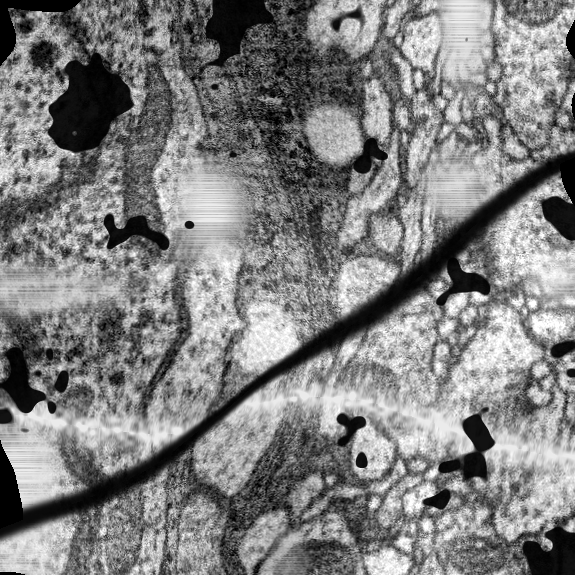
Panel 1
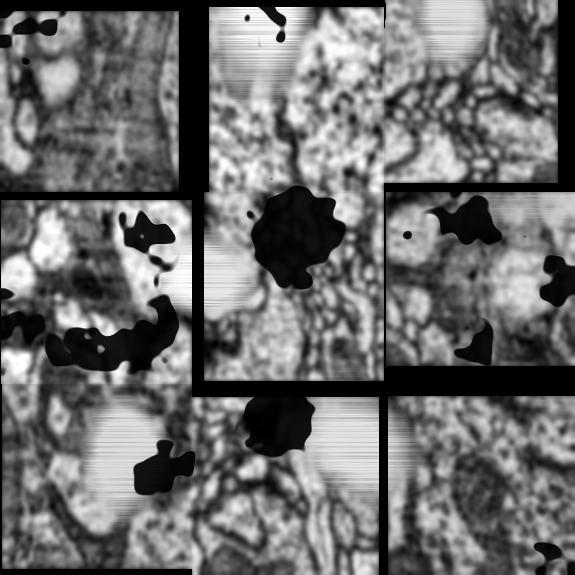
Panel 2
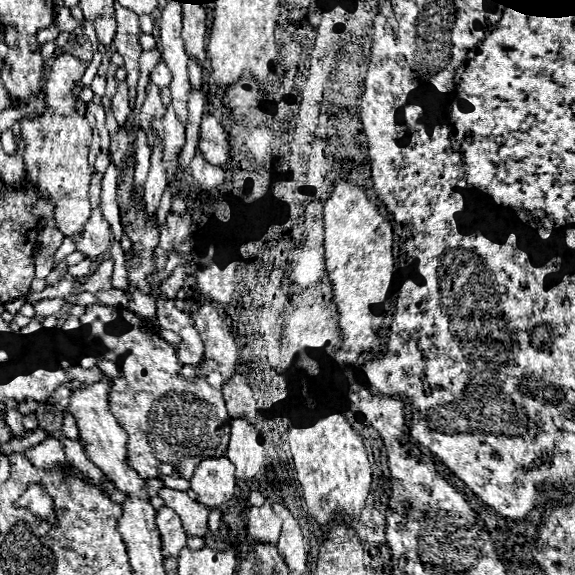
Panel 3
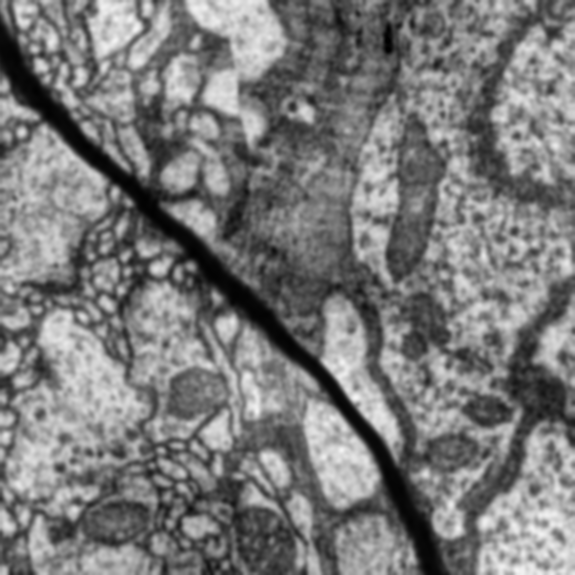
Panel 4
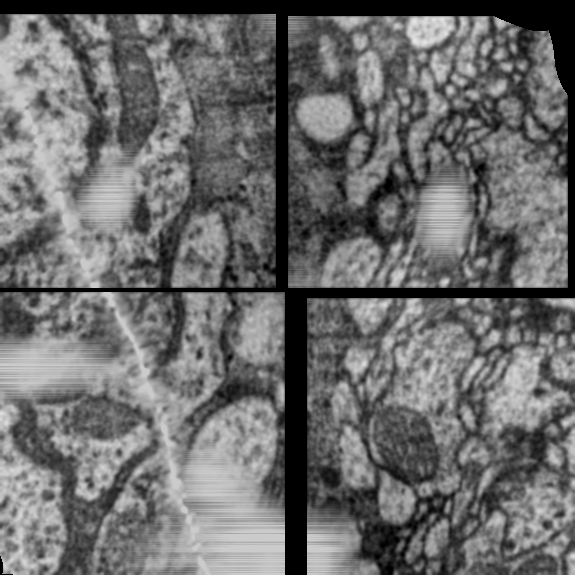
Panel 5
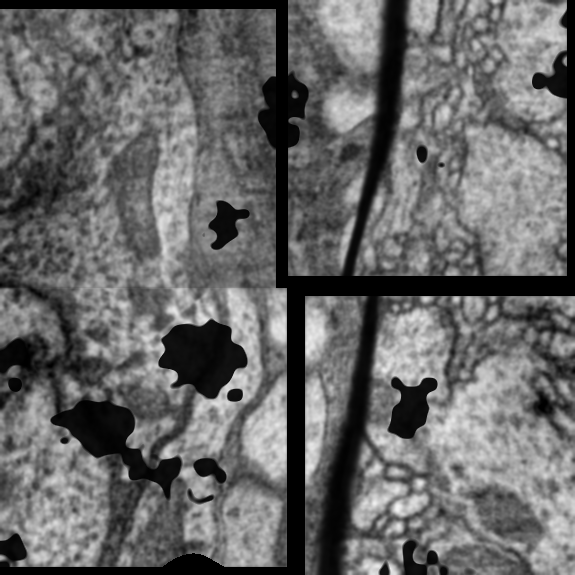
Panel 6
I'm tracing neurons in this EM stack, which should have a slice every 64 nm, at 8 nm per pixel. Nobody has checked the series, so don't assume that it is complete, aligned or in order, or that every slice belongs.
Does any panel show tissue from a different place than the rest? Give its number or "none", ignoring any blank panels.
none

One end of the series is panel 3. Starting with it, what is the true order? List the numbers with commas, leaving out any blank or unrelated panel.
3, 2, 5, 1, 4, 6

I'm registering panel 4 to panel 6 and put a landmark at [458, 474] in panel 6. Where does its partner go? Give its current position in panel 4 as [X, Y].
[131, 439]

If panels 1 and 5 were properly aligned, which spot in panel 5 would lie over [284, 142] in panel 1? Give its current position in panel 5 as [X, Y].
[271, 130]

